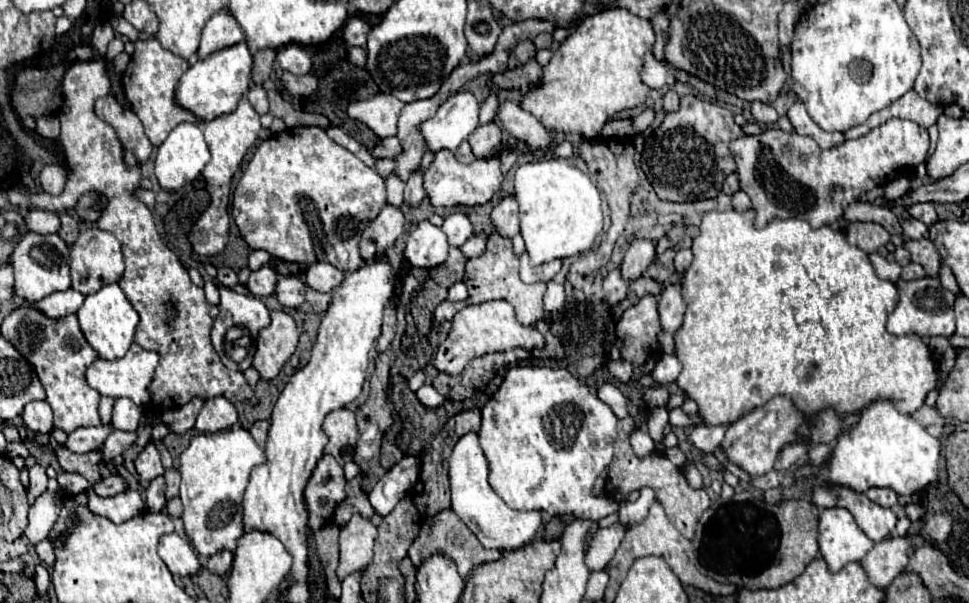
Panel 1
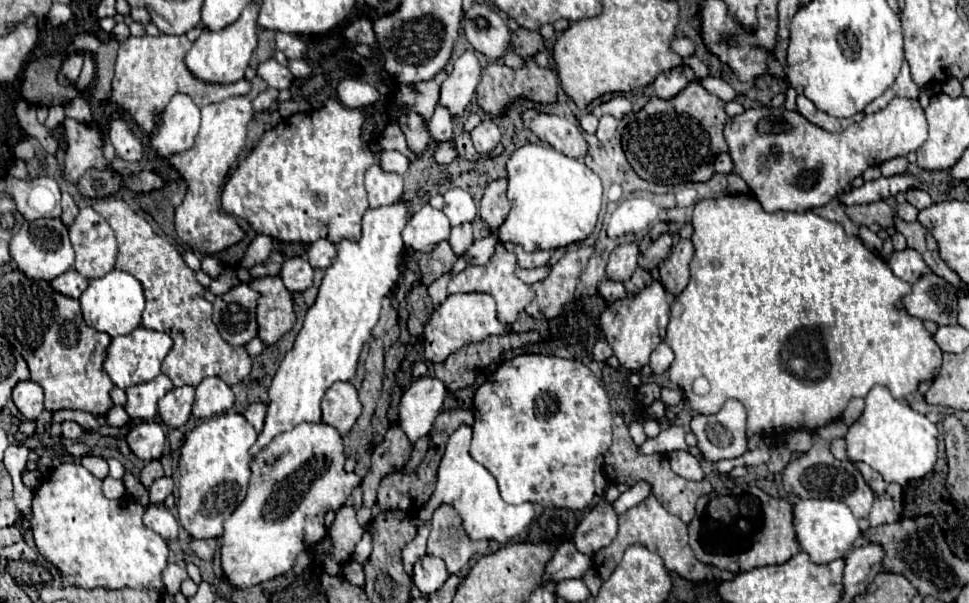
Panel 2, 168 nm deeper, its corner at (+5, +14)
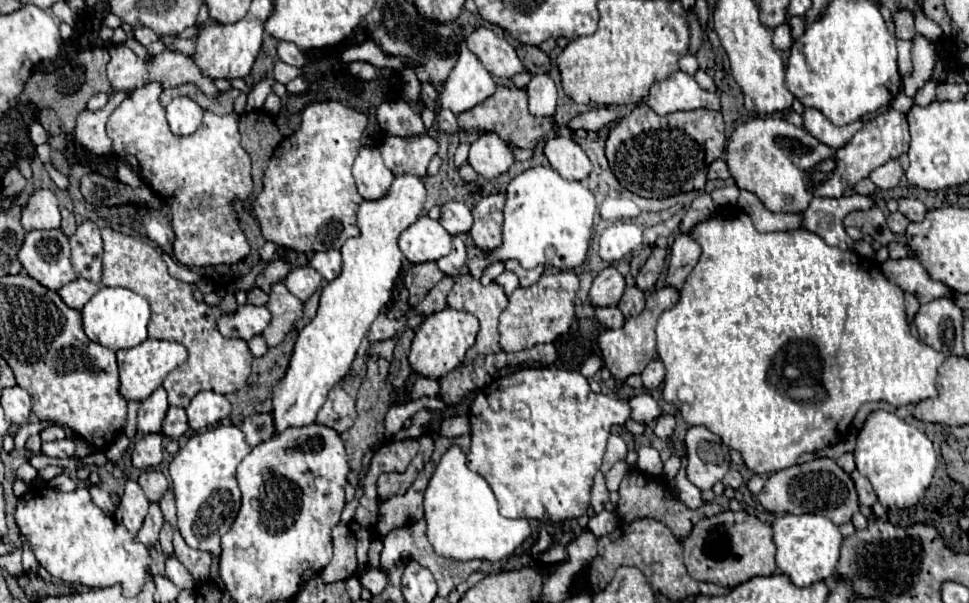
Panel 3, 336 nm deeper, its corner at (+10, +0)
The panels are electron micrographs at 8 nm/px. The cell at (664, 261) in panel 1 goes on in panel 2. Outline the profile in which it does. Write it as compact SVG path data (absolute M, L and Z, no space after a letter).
M661 234L649 248L647 252L639 258L639 266L645 270L655 270L671 252L671 236Z

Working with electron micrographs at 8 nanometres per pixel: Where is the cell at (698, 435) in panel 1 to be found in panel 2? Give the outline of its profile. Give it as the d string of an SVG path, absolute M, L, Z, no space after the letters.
M673 424L673 426L669 426L667 430L663 430L657 438L645 440L645 442L639 446L639 450L641 450L641 452L647 452L647 454L653 454L653 452L671 454L671 452L675 452L675 450L687 450L685 430L683 430L683 426Z

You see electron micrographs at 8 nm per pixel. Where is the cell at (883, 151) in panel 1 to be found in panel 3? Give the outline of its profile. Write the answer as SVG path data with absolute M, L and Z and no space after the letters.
M888 108L886 112L878 114L870 122L866 122L864 128L854 134L852 142L848 142L844 148L836 148L836 150L818 142L804 128L798 128L782 118L768 116L768 118L754 118L750 122L738 126L728 140L724 160L728 164L732 178L738 184L738 188L754 192L768 210L772 210L772 212L804 212L812 198L840 198L846 190L854 188L858 180L866 178L874 168L904 154L908 150L908 144L910 144L910 132L908 132L906 116L892 108Z

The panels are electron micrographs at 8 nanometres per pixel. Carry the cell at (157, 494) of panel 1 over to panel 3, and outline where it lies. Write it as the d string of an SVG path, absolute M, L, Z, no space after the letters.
M148 470L142 472L138 478L138 484L144 488L146 498L150 502L160 502L160 498L164 496L164 492L168 490L168 480L160 470Z

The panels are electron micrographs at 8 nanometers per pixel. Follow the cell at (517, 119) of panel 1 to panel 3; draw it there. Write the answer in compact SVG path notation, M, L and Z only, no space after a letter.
M554 136L546 142L544 154L550 166L566 180L586 180L592 172L590 158L572 138Z

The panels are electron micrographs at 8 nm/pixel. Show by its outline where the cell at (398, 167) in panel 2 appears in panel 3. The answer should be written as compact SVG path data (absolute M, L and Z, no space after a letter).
M428 132L418 136L388 136L380 146L384 164L394 174L426 176L430 158L438 152L438 140Z

